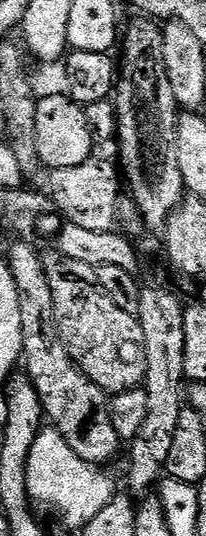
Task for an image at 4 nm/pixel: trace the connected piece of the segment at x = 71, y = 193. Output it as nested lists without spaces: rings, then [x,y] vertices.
[[[93,158],[82,162],[82,166],[66,166],[51,173],[50,195],[56,208],[69,224],[82,226],[82,230],[102,230],[111,232],[117,227],[116,207],[120,204],[122,180],[115,163]]]

